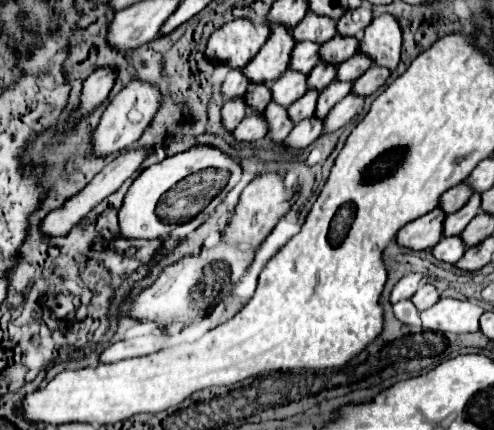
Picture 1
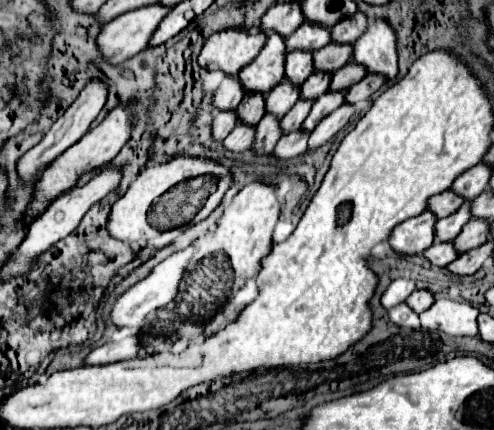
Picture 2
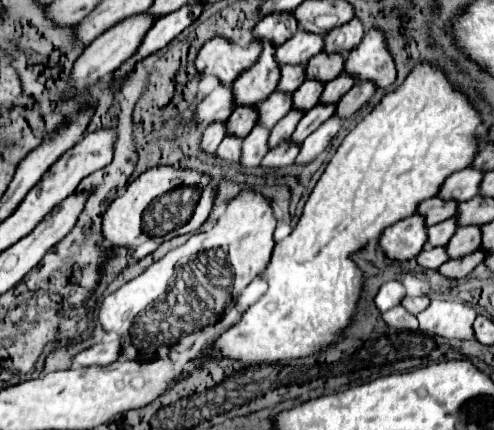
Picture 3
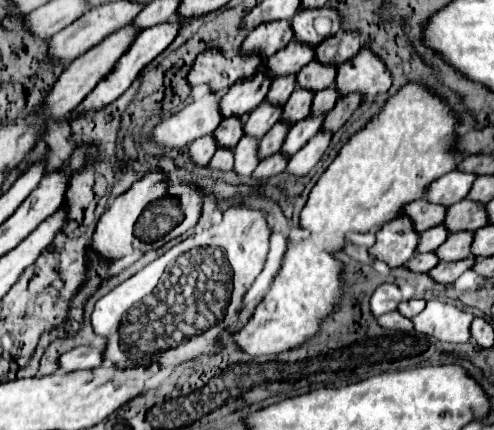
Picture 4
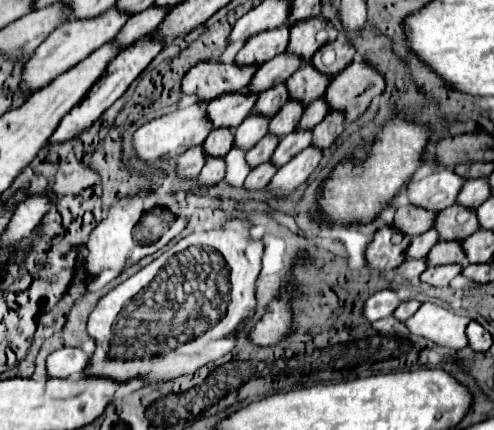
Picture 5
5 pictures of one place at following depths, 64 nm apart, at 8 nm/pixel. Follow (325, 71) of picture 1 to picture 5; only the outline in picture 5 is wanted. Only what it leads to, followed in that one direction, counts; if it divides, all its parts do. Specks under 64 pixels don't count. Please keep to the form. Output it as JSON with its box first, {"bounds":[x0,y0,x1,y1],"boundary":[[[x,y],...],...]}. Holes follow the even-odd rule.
{"bounds":[268,100,304,136],"boundary":[[[288,100],[278,110],[278,114],[272,118],[268,132],[276,132],[278,136],[286,136],[288,132],[292,132],[292,128],[296,128],[302,114],[304,114],[304,104],[300,100]]]}

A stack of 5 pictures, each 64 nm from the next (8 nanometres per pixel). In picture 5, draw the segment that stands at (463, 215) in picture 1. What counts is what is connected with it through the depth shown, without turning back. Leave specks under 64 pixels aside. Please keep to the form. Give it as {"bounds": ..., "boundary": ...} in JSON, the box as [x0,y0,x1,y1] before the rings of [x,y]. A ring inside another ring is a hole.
{"bounds":[408,228,440,258],"boundary":[[[434,228],[420,234],[420,236],[414,236],[412,238],[412,248],[408,248],[408,258],[424,258],[436,242],[440,242],[440,234]]]}

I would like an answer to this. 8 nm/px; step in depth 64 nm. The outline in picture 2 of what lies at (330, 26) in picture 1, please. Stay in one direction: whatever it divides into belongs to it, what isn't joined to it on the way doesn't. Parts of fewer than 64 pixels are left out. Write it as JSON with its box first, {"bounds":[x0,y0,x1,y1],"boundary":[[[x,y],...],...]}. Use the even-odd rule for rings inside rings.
{"bounds":[288,20,330,52],"boundary":[[[304,20],[298,30],[288,36],[288,52],[292,48],[300,48],[300,50],[316,50],[322,48],[324,44],[328,44],[330,38],[330,28],[324,28],[322,24],[314,24],[310,20]]]}

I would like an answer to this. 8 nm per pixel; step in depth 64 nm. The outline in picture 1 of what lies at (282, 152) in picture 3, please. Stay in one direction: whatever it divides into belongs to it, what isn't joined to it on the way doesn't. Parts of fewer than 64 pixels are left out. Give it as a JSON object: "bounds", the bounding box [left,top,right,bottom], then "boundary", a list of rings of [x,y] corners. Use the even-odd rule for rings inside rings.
{"bounds":[284,116,324,148],"boundary":[[[310,116],[306,120],[302,120],[300,124],[296,124],[296,128],[290,132],[288,140],[284,140],[286,148],[306,148],[308,144],[312,144],[324,128],[324,118],[318,116]]]}

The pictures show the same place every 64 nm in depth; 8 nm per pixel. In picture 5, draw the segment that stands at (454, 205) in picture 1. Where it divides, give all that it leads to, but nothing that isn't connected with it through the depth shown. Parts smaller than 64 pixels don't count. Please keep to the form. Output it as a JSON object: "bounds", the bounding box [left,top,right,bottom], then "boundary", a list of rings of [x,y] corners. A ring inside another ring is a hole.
{"bounds":[392,204,438,236],"boundary":[[[406,204],[396,210],[392,224],[396,224],[396,228],[404,228],[404,232],[408,232],[408,236],[418,236],[418,234],[428,232],[434,226],[436,214],[438,212],[434,212],[434,210],[426,210],[416,204]]]}

